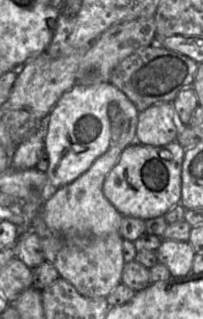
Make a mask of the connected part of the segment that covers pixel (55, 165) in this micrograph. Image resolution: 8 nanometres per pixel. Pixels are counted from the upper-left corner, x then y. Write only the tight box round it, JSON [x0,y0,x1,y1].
[44,82,139,189]

